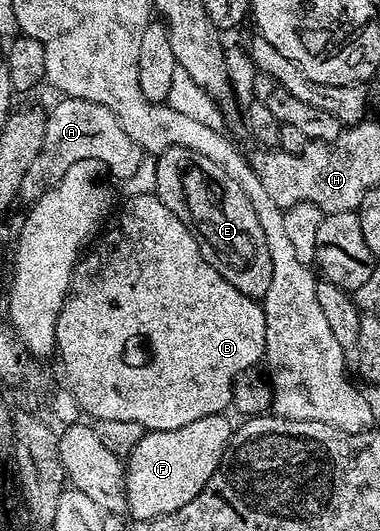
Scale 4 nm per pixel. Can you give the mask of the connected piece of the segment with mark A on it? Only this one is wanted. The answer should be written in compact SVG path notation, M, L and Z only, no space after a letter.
M58 99L58 104L48 109L45 118L45 133L43 134L43 146L39 158L27 166L27 174L23 174L23 186L20 199L25 202L38 200L43 193L67 174L75 162L84 160L98 160L109 171L110 177L118 181L125 181L139 170L143 162L141 147L127 136L127 130L119 126L115 114L107 110L99 102L87 102L86 100Z

